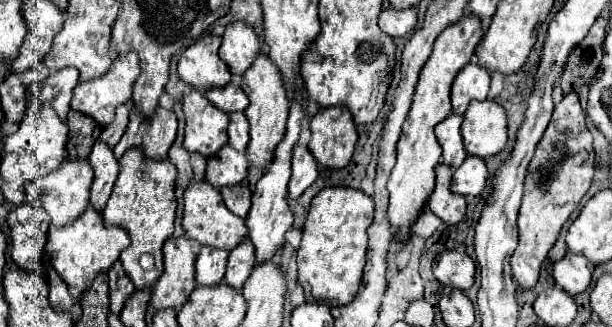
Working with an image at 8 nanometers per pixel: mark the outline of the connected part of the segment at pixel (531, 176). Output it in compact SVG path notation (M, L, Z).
M572 91L556 105L554 115L536 147L534 159L528 165L528 175L524 181L524 197L518 213L518 233L520 243L510 257L512 275L522 289L536 285L540 267L554 247L558 233L572 211L578 207L580 199L590 189L594 177L594 151L592 135L586 129L586 115L582 111L578 93Z

